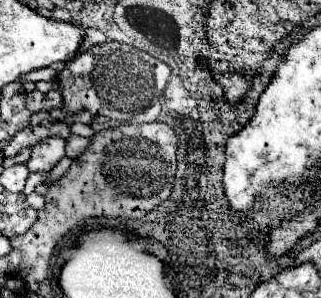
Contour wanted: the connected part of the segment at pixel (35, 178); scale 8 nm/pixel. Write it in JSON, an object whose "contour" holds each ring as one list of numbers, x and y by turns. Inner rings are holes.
{"contour":[[31,173,31,175,29,175,29,179,27,179,27,185,25,185,23,193,25,193,25,195,33,193,33,191,35,191,35,187,37,187,37,185,41,185,41,183,47,179,47,175,49,175,49,173]]}

